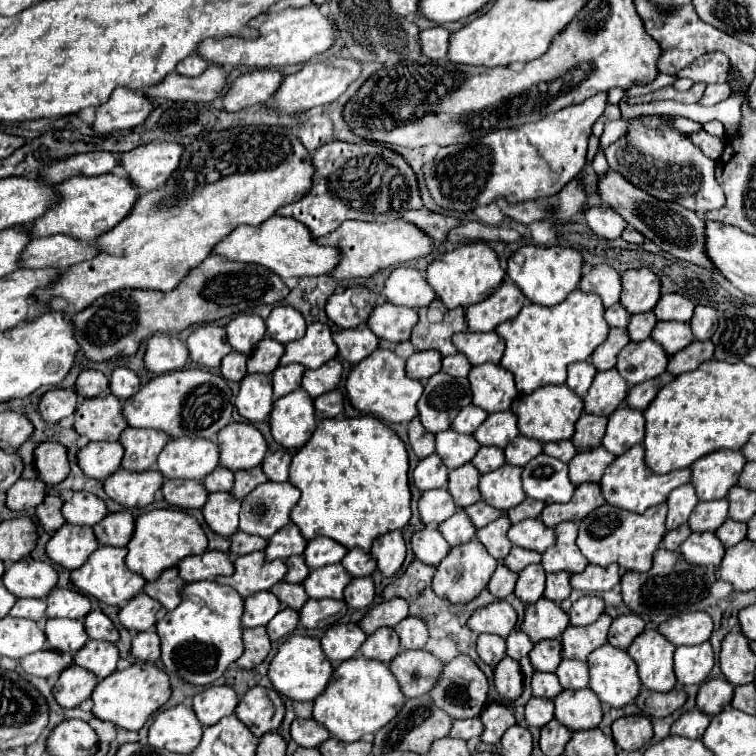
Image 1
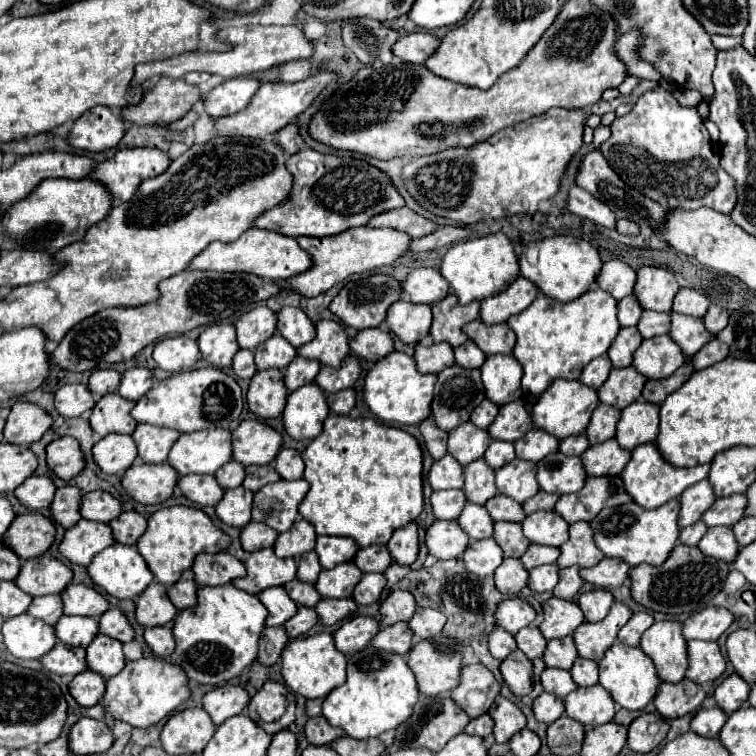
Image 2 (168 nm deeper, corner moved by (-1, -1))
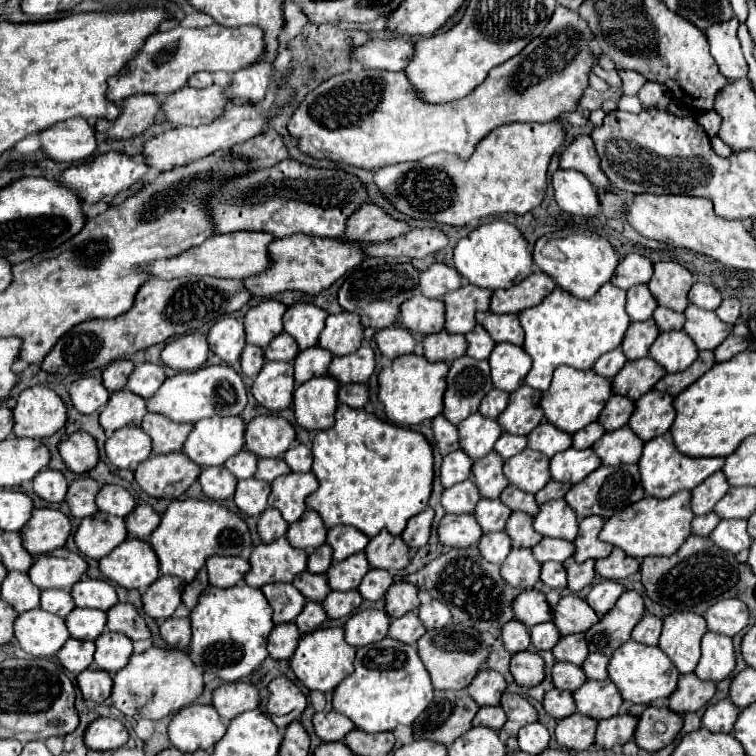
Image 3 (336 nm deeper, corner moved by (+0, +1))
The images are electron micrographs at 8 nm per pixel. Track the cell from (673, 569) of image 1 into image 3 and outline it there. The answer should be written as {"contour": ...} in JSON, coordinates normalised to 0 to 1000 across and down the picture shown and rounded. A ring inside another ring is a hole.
{"contour":[[[913,706],[899,728],[886,738],[852,738],[847,746],[849,772],[862,796],[894,810],[915,810],[918,802],[939,796],[968,778],[976,767],[976,743],[971,733],[944,722],[939,712]]]}

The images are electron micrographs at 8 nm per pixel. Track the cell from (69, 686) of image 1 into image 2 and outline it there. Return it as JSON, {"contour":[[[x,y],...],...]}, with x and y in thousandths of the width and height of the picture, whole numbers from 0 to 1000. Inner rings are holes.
{"contour":[[[110,886],[94,899],[91,915],[104,934],[126,934],[139,918],[139,899],[123,886]]]}

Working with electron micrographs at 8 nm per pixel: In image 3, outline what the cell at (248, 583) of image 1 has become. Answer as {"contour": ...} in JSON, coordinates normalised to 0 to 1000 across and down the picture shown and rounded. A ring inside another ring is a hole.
{"contour":[[[378,712],[360,720],[341,720],[331,733],[331,757],[323,770],[344,778],[360,770],[386,770],[386,765],[405,754],[407,730],[386,725]]]}

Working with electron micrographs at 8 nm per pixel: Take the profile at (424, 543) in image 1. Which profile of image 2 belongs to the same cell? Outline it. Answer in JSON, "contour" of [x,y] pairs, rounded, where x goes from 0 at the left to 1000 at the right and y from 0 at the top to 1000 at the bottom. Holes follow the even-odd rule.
{"contour":[[[575,688],[573,696],[565,701],[565,725],[567,733],[578,735],[581,741],[604,738],[615,730],[620,720],[620,709],[607,701],[604,688]]]}

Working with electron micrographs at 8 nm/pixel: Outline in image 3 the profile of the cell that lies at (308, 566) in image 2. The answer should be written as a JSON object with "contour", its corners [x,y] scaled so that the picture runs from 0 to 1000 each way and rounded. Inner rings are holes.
{"contour":[[[426,720],[423,725],[418,725],[410,738],[407,738],[407,757],[413,759],[429,759],[434,754],[434,749],[439,746],[439,738],[437,738],[437,722]]]}

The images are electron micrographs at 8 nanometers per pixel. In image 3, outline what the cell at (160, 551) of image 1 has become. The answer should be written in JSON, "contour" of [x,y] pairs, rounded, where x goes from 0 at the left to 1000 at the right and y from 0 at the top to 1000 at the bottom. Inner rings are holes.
{"contour":[[[246,659],[246,661],[228,661],[209,693],[209,698],[198,706],[196,712],[201,728],[206,730],[209,735],[209,743],[212,743],[212,759],[222,759],[222,762],[235,762],[241,765],[243,770],[254,770],[259,757],[270,749],[272,738],[275,735],[325,735],[331,730],[331,704],[328,704],[328,696],[323,693],[323,688],[299,675],[296,669],[286,667],[286,664],[278,664],[278,661],[254,661],[254,659]]]}

